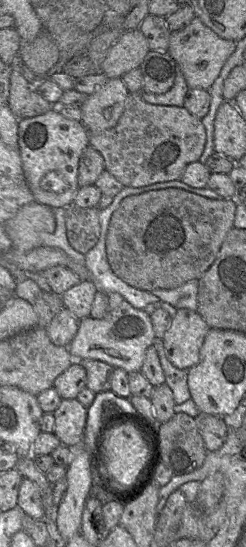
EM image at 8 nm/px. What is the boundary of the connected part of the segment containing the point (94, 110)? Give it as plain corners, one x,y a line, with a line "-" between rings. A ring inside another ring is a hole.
108,78
81,107
82,123
89,133
101,133
113,128
122,116
129,91
121,78

